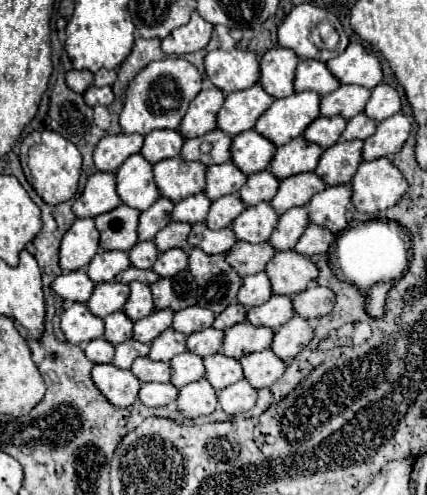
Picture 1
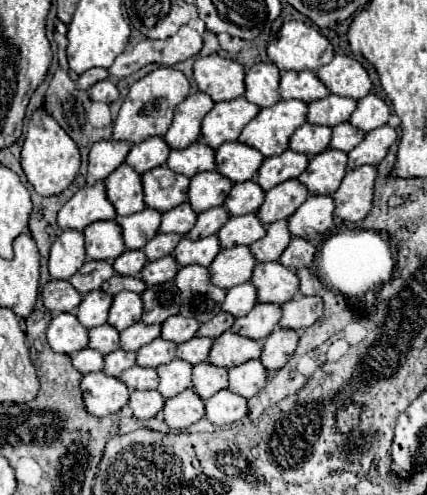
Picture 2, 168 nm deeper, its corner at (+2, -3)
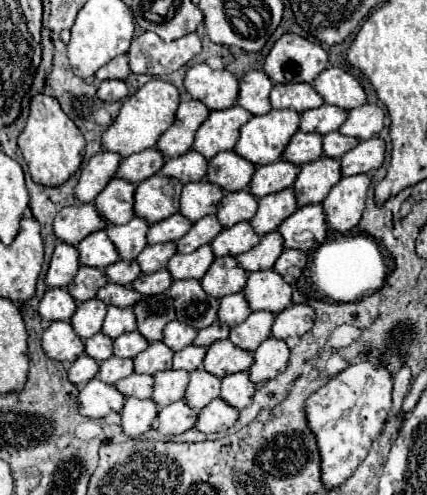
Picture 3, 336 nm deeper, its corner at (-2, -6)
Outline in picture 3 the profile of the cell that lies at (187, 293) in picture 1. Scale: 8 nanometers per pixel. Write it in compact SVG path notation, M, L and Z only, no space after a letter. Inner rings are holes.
M167 292L157 294L157 296L141 298L141 302L137 302L133 306L133 312L137 316L137 330L149 342L161 340L165 324L175 320L173 300L171 300L171 296Z

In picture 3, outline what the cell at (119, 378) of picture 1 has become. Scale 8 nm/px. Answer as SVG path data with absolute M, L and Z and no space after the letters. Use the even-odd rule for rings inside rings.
M99 378L89 380L79 392L79 414L87 418L103 418L111 412L119 412L123 408L125 396L115 388Z

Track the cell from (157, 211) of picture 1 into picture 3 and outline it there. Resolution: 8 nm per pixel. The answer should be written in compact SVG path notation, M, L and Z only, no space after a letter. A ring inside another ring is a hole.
M135 216L123 226L107 226L105 230L123 260L135 260L139 252L147 246L145 234L149 230L149 224L143 218Z

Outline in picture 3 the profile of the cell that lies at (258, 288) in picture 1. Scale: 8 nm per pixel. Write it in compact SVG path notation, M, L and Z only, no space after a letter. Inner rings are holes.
M243 292L223 296L219 302L221 304L219 304L219 312L217 312L217 322L225 324L229 328L239 326L251 314L251 308L247 306L247 300L245 300Z

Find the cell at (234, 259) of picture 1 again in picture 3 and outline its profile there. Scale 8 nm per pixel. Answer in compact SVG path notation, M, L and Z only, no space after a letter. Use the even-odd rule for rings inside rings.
M221 256L213 260L207 274L201 278L201 288L213 298L223 298L227 294L241 292L245 282L247 272L237 266L237 260L233 256Z

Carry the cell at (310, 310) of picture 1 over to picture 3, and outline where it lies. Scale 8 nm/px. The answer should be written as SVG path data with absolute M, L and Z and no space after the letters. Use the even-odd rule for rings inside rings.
M307 304L287 306L283 312L275 316L271 336L277 340L287 340L289 336L303 336L313 328L315 312Z

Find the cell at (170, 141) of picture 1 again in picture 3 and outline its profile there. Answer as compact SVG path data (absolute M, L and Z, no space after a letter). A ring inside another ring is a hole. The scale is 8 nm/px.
M149 148L149 150L131 154L129 158L121 160L121 164L115 172L115 178L121 178L131 184L139 184L139 182L147 180L149 176L159 174L163 162L165 162L165 158L161 156L161 152L155 148Z

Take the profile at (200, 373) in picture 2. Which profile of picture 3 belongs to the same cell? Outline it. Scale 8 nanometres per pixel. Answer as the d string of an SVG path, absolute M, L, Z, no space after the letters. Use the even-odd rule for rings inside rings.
M203 368L193 370L189 374L189 386L185 392L187 406L199 412L203 406L207 406L213 398L219 396L219 386L221 386L221 380L217 376L205 372Z

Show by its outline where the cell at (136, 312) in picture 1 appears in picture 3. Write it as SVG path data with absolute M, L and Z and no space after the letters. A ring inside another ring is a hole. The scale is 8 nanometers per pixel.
M109 306L107 308L107 316L103 320L103 334L109 338L119 338L121 334L133 332L137 328L135 324L135 314L131 308L117 308L117 306Z

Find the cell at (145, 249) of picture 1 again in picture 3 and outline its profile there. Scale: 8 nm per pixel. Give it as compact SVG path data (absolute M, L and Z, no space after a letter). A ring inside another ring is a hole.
M117 260L115 264L111 264L111 266L107 266L105 270L103 270L103 274L107 276L107 280L109 282L113 282L113 284L121 284L121 286L129 286L139 274L141 274L141 270L139 270L139 264L135 262L135 260Z

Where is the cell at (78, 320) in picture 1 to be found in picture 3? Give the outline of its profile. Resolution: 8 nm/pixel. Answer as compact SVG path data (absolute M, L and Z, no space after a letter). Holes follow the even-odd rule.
M51 322L41 336L45 354L59 362L75 362L83 354L83 340L73 332L69 322Z

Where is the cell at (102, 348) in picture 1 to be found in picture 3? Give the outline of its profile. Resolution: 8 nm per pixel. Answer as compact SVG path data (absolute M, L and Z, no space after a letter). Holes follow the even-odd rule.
M81 354L69 368L69 382L73 382L75 386L83 386L91 378L95 378L97 372L99 372L99 364L93 358Z

